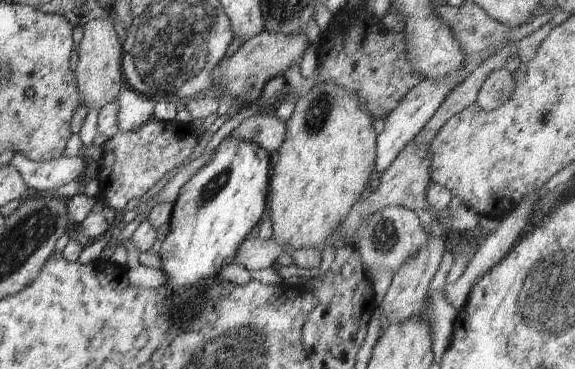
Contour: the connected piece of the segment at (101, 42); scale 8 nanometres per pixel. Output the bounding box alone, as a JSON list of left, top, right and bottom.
[76,18,125,107]

